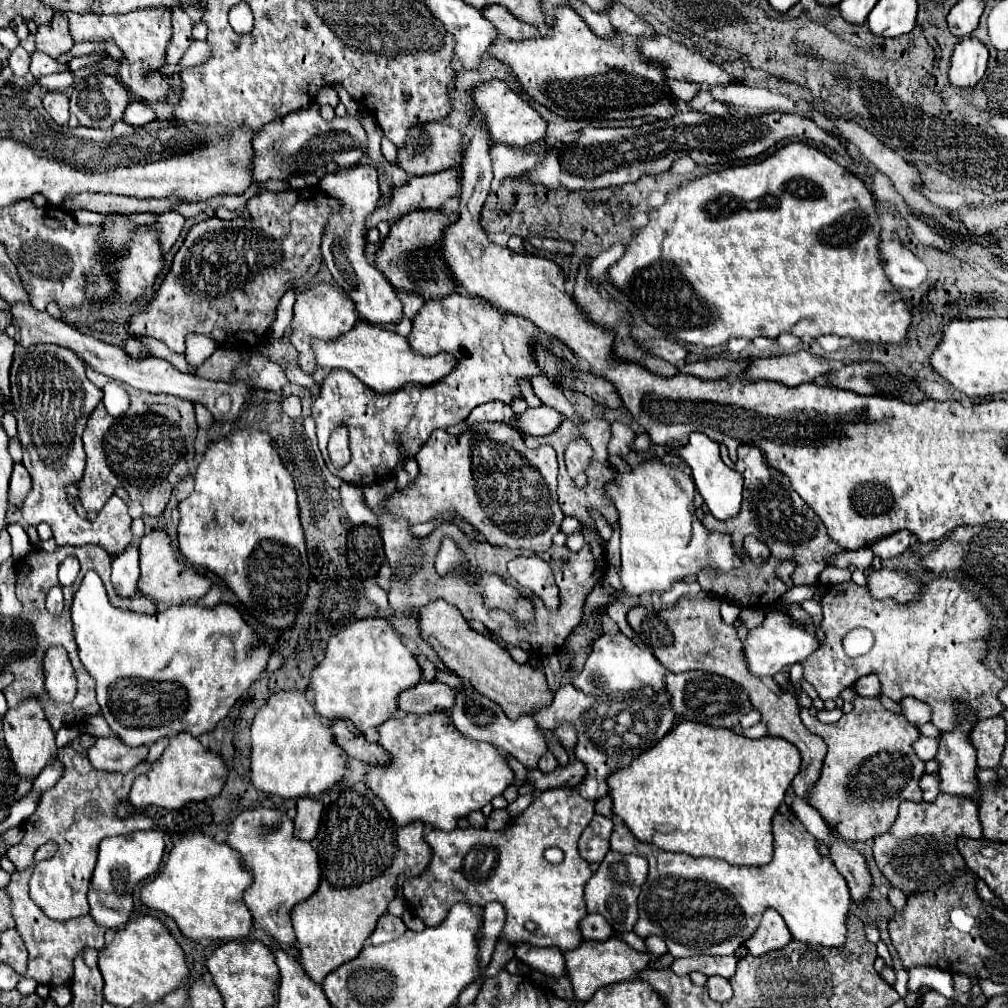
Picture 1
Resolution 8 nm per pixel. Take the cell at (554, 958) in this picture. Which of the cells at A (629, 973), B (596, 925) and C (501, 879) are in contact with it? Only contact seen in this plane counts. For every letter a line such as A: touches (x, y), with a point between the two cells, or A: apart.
A: touches (564, 964)
B: apart
C: touches (540, 946)

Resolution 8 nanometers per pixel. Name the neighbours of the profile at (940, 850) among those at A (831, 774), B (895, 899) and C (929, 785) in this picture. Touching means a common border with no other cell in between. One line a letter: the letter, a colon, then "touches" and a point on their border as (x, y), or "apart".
A: touches (896, 817)
B: touches (899, 889)
C: touches (931, 801)

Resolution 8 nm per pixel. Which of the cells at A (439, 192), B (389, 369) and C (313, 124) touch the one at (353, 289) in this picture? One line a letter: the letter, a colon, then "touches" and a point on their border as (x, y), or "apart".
A: touches (370, 214)
B: touches (369, 322)
C: touches (350, 166)

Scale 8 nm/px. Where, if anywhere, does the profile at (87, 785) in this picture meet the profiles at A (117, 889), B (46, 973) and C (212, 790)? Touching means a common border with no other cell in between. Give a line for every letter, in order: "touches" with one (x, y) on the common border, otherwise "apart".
A: touches (97, 859)
B: touches (42, 911)
C: touches (134, 781)

